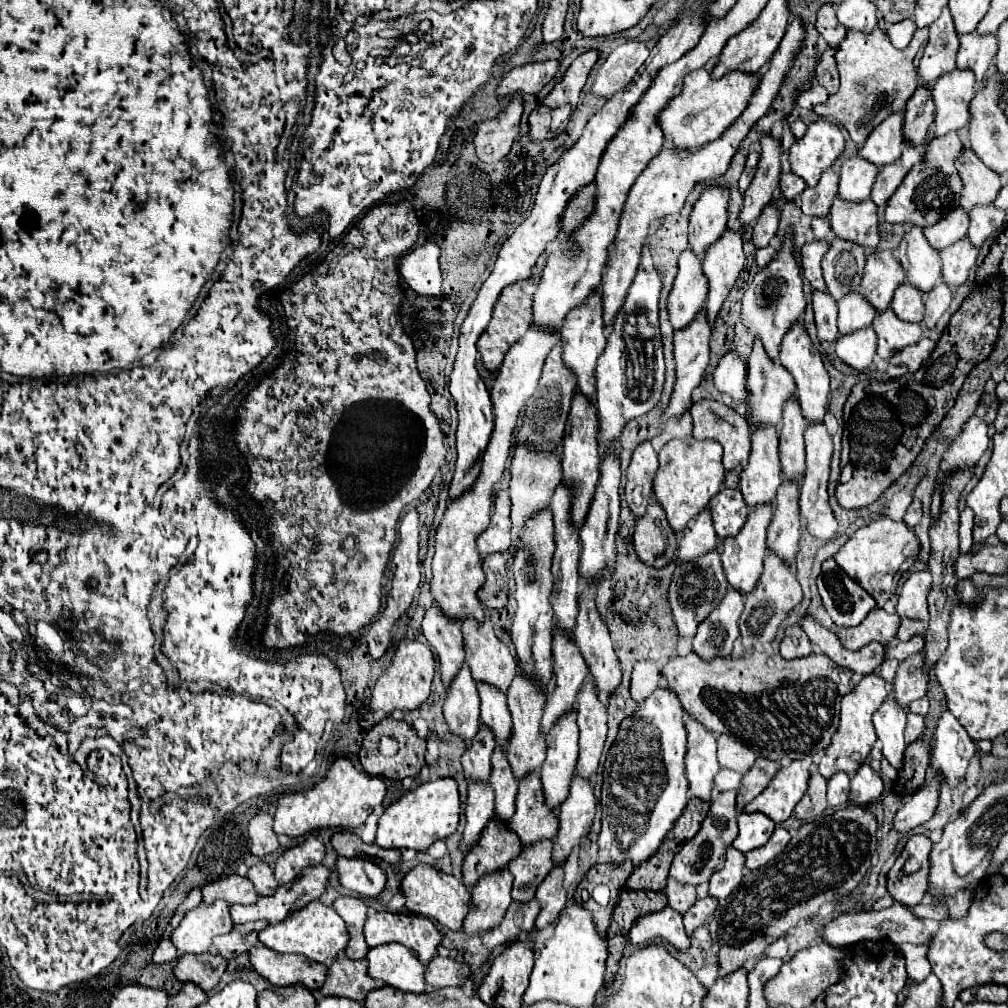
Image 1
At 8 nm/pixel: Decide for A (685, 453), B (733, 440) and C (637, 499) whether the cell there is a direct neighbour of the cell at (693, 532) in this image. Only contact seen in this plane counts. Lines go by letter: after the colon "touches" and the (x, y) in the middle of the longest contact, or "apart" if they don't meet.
A: touches (692, 519)
B: apart
C: apart

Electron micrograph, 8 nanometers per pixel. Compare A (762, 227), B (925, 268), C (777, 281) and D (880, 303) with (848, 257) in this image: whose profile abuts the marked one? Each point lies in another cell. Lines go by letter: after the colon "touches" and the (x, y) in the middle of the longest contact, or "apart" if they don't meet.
A: apart
B: apart
C: apart
D: touches (863, 271)

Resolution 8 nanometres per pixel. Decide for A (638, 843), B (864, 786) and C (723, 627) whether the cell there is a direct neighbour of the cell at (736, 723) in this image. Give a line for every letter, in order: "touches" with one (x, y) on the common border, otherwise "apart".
A: touches (676, 697)
B: apart
C: touches (711, 659)

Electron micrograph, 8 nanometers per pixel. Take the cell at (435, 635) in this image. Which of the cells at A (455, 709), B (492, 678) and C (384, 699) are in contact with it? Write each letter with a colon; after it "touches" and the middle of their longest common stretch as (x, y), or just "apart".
A: touches (456, 675)
B: touches (463, 641)
C: touches (430, 647)

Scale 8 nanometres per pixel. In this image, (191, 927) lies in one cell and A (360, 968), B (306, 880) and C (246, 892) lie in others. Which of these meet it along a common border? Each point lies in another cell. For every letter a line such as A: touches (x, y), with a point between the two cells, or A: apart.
A: apart
B: touches (230, 915)
C: touches (216, 900)

